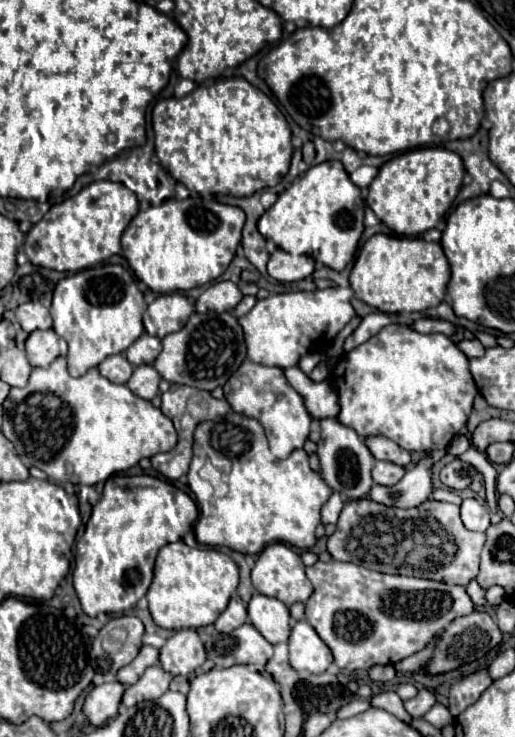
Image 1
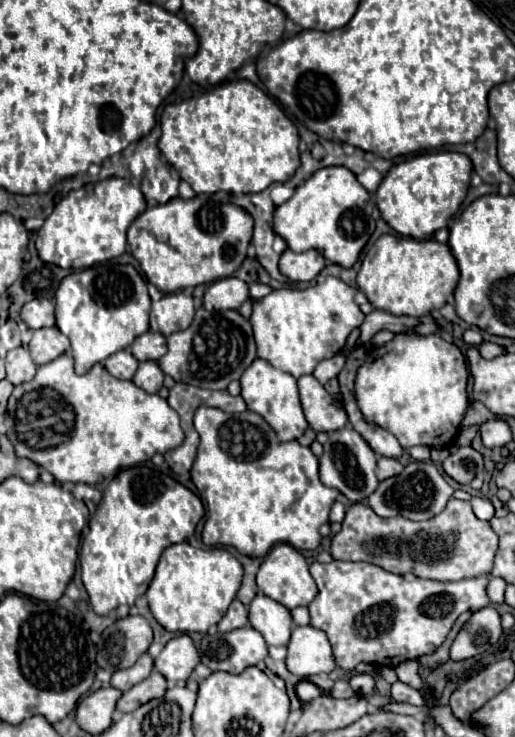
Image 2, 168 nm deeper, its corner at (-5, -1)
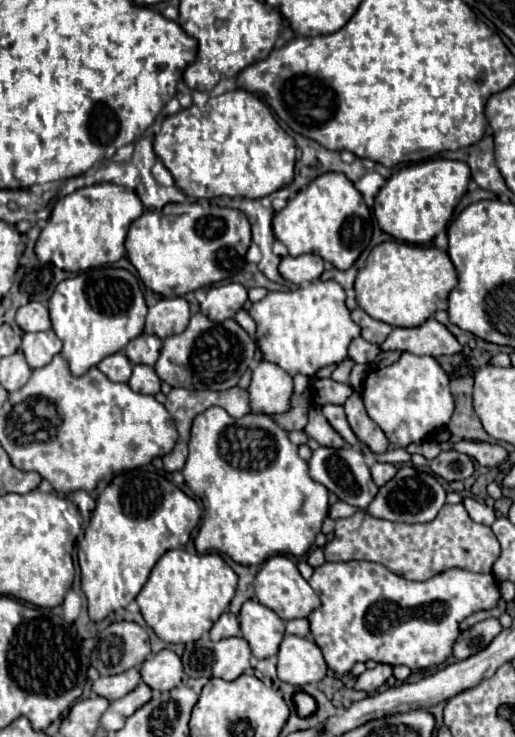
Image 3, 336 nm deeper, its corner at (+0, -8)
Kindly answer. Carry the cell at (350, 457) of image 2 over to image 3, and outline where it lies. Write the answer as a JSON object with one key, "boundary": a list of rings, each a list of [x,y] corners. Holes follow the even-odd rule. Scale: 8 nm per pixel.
{"boundary":[[[319,446],[309,460],[309,476],[315,482],[323,484],[329,492],[337,494],[339,500],[343,500],[359,510],[365,510],[379,490],[371,478],[369,466],[365,464],[363,452],[359,452],[359,448],[355,448],[355,446],[343,446],[343,448]]]}

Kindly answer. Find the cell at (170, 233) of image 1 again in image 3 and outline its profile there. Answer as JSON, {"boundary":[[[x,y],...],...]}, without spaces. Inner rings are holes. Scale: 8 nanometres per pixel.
{"boundary":[[[199,202],[167,204],[161,210],[143,212],[143,216],[131,224],[125,240],[127,258],[137,268],[139,278],[147,288],[161,294],[163,298],[183,296],[187,292],[195,292],[199,288],[207,288],[211,284],[229,280],[245,264],[245,252],[249,244],[251,244],[251,226],[247,216],[243,216],[243,212],[233,208],[201,206]]]}

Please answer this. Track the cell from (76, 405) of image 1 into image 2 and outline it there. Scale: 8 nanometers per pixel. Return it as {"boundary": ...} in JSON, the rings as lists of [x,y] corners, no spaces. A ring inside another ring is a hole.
{"boundary":[[[60,355],[54,361],[40,365],[32,381],[14,387],[6,413],[6,435],[12,441],[16,455],[30,459],[50,471],[56,481],[66,483],[100,483],[114,477],[120,469],[128,469],[142,461],[152,459],[156,453],[166,453],[184,441],[178,413],[160,395],[150,395],[136,387],[132,381],[112,377],[104,365],[96,363],[86,375],[74,373],[70,355]]]}

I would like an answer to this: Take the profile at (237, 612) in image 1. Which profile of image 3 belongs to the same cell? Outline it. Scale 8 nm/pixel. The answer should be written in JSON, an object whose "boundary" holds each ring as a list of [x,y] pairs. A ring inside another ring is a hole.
{"boundary":[[[233,612],[221,614],[221,618],[211,628],[211,640],[221,640],[221,638],[229,638],[229,636],[239,636],[239,634],[241,634],[239,620]]]}

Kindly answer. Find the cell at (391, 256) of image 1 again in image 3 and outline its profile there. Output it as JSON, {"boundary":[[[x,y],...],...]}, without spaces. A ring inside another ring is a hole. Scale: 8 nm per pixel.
{"boundary":[[[403,242],[377,244],[365,266],[355,278],[357,304],[375,320],[391,326],[419,326],[427,318],[435,316],[439,304],[447,300],[449,292],[457,284],[457,272],[447,252],[431,246],[421,248]]]}

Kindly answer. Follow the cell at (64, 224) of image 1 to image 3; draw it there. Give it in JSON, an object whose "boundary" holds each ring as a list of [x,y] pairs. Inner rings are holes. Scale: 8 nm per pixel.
{"boundary":[[[93,184],[93,186],[79,188],[55,204],[51,218],[47,220],[45,228],[39,234],[39,240],[35,244],[35,254],[37,254],[41,264],[53,264],[65,272],[85,272],[89,268],[113,264],[125,254],[123,242],[125,242],[129,224],[133,220],[137,220],[141,214],[143,214],[143,204],[141,204],[139,196],[125,186]]]}

